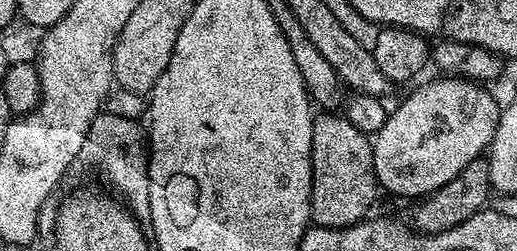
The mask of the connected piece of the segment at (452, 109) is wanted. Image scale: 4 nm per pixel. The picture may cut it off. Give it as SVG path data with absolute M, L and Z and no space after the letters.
M436 77L433 83L424 83L412 91L396 108L391 108L385 124L372 139L372 156L377 184L392 195L416 199L433 195L446 181L454 181L470 161L481 158L492 146L492 138L500 120L501 104L491 95L487 86L471 79Z

